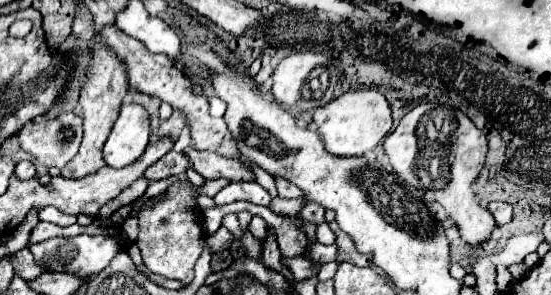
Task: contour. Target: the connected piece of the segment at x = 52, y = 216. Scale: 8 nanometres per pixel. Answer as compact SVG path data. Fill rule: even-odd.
M51 206L49 208L41 208L39 220L47 220L47 222L52 222L60 227L71 226L77 222L75 216L67 216L67 214L63 214L63 212L59 212L57 208L51 208Z

